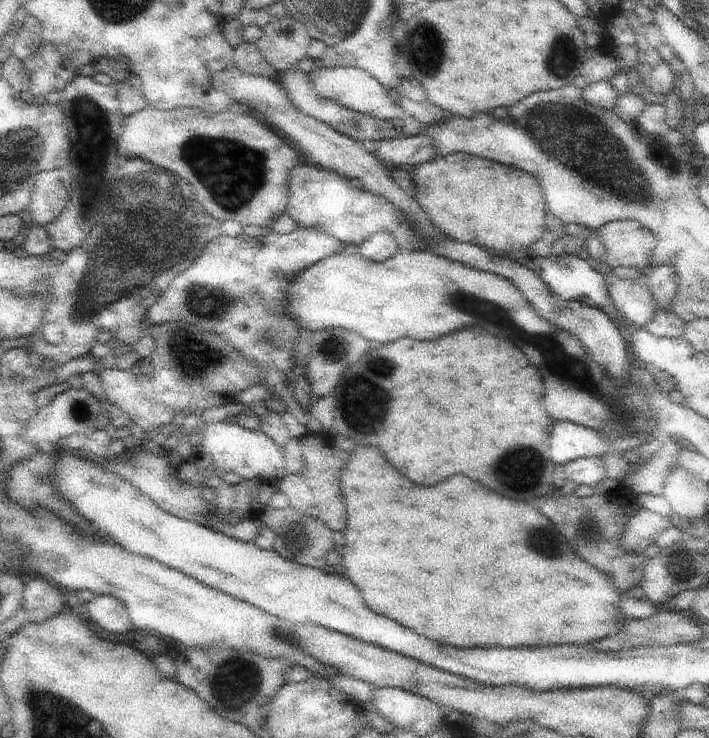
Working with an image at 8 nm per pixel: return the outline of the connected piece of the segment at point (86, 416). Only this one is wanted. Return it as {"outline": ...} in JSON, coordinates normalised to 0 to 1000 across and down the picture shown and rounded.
{"outline":[[[121,526],[93,527],[69,549],[54,554],[54,558],[41,569],[41,573],[35,575],[32,593],[56,607],[85,602],[85,596],[90,591],[99,591],[99,588],[118,588],[123,592],[134,584],[135,570],[142,554],[144,546],[133,539],[133,535]]]}

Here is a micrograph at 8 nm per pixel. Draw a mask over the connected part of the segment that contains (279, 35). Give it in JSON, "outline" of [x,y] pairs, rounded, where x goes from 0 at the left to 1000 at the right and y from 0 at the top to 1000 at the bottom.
{"outline":[[[409,19],[370,39],[361,62],[370,76],[394,98],[420,93],[420,84],[434,77],[440,53],[432,37]]]}

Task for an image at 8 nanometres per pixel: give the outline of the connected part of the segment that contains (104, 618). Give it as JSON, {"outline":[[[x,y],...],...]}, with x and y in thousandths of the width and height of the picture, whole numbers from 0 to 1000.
{"outline":[[[140,806],[121,818],[126,835],[141,851],[158,859],[178,859],[189,848],[173,816],[158,806]]]}

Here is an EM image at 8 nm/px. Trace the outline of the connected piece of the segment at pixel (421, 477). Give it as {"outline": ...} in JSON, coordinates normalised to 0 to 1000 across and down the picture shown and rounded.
{"outline":[[[660,443],[654,444],[654,447],[646,447],[646,450],[640,450],[635,455],[618,458],[618,461],[592,463],[592,461],[581,461],[581,457],[573,457],[564,458],[559,463],[547,466],[547,469],[530,469],[529,466],[525,474],[508,484],[508,488],[511,491],[505,489],[495,497],[494,503],[489,503],[474,522],[474,528],[467,531],[467,535],[474,539],[468,579],[471,587],[501,596],[502,603],[522,603],[536,607],[542,612],[542,618],[547,621],[547,626],[556,629],[561,634],[561,640],[567,640],[570,645],[575,645],[587,656],[609,659],[609,656],[623,653],[626,648],[635,648],[643,640],[649,640],[649,642],[663,645],[666,650],[688,659],[691,664],[697,664],[697,667],[702,667],[708,672],[731,675],[731,678],[739,678],[739,680],[748,680],[753,675],[762,675],[762,672],[770,672],[770,669],[781,667],[781,659],[779,659],[781,645],[779,645],[779,640],[783,636],[783,626],[777,619],[774,591],[783,570],[766,549],[769,520],[763,507],[759,507],[759,501],[739,482],[739,477],[733,477],[722,463],[700,458],[680,443]]]}

